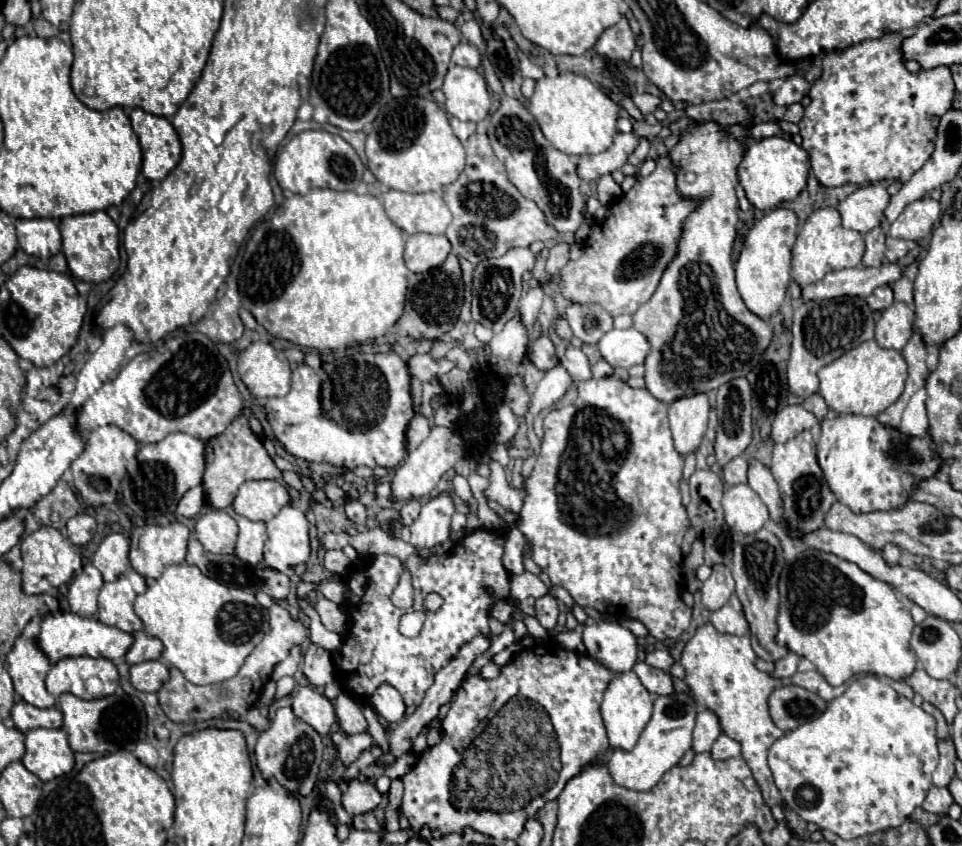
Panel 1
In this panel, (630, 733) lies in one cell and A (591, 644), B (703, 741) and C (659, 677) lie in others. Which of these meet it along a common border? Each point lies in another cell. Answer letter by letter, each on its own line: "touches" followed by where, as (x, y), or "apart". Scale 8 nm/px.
A: touches (623, 672)
B: apart
C: touches (642, 683)

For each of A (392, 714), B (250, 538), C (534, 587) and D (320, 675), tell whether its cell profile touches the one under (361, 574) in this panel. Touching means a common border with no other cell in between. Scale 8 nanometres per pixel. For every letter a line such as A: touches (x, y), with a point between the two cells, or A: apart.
A: touches (395, 689)
B: apart
C: touches (510, 587)
D: touches (333, 666)

